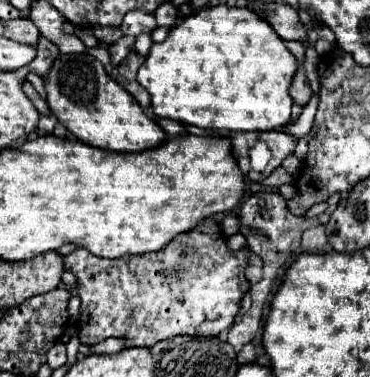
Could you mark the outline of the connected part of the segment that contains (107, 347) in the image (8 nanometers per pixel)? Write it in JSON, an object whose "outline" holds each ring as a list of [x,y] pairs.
{"outline":[[[111,337],[111,339],[105,339],[103,343],[97,343],[97,345],[93,345],[93,351],[91,353],[117,353],[117,351],[121,351],[125,347],[125,339],[115,339],[115,337]]]}

